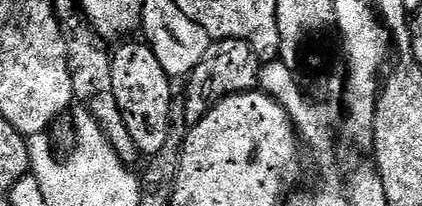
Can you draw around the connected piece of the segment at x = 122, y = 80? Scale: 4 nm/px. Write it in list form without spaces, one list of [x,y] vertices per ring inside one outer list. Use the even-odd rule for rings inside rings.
[[[146,43],[124,45],[112,53],[112,78],[114,79],[114,99],[118,99],[118,111],[126,119],[126,131],[134,139],[141,154],[151,155],[162,151],[166,135],[172,126],[172,85],[173,78],[158,63],[158,55]]]

